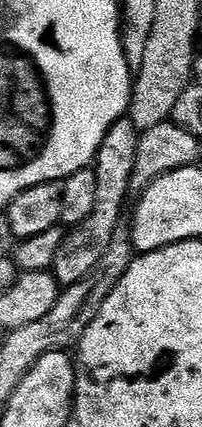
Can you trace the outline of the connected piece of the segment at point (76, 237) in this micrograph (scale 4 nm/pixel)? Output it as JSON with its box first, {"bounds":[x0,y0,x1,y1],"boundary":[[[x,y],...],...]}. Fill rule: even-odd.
{"bounds":[52,116,139,288],"boundary":[[[123,116],[116,124],[112,124],[112,128],[108,128],[108,136],[104,136],[100,144],[92,163],[96,172],[96,208],[92,208],[92,216],[88,216],[88,220],[67,233],[52,267],[53,276],[62,288],[84,280],[84,276],[92,273],[96,264],[100,264],[104,252],[108,252],[108,244],[112,244],[112,240],[120,232],[118,224],[122,220],[122,208],[126,204],[126,197],[131,197],[132,194],[130,181],[132,167],[136,165],[139,133],[129,116]]]}

